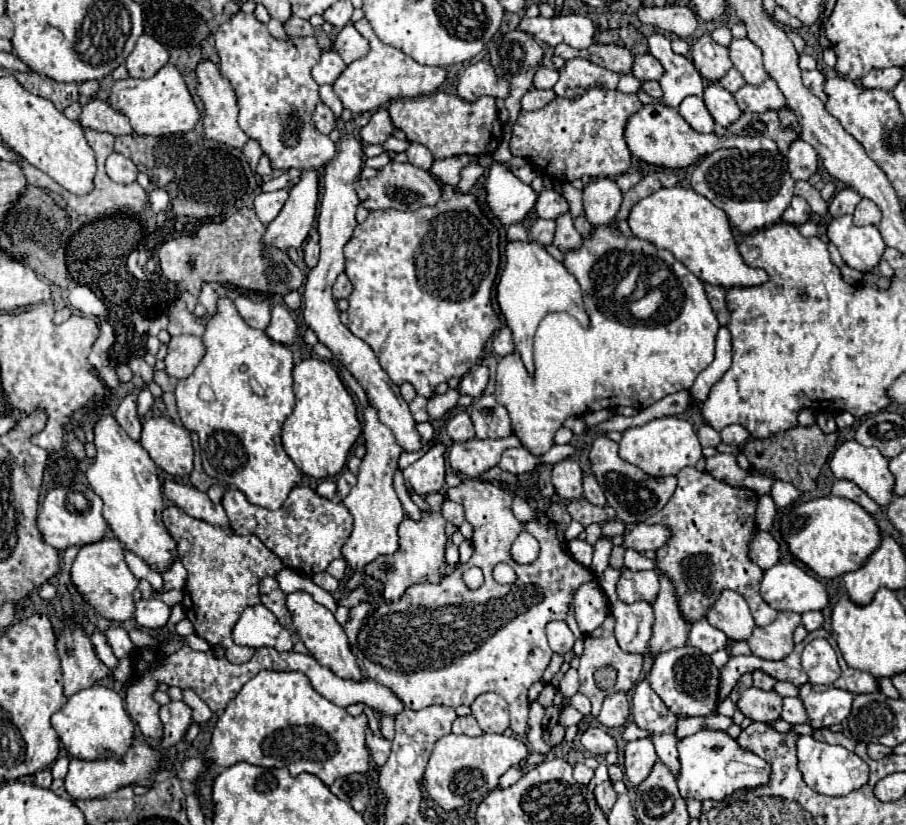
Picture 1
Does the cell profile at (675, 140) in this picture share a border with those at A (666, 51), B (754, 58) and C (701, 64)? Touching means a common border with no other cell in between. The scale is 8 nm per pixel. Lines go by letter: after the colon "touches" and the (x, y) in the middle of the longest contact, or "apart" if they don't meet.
A: touches (668, 106)
B: apart
C: apart

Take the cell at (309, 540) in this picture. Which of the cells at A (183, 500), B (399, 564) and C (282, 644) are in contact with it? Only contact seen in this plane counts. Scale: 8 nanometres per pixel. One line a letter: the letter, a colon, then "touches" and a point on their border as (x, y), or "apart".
A: touches (226, 513)
B: apart
C: apart

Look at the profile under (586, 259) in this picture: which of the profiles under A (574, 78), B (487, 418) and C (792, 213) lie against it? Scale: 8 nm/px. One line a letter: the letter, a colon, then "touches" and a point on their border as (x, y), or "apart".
A: apart
B: touches (507, 411)
C: apart

